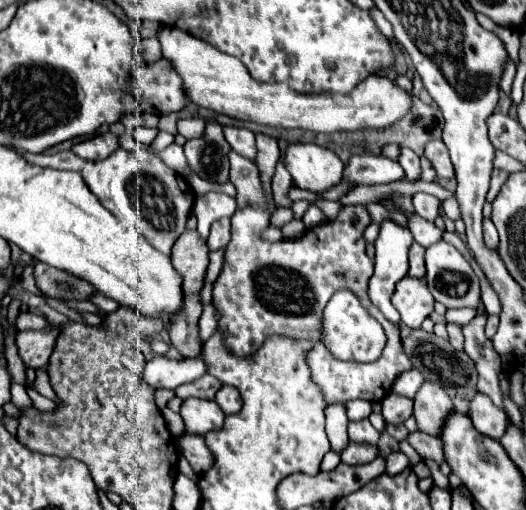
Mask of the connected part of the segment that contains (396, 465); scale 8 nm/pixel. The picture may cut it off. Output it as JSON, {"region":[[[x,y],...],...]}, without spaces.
{"region":[[[400,451],[392,452],[386,457],[386,473],[392,476],[409,466],[408,458]]]}

